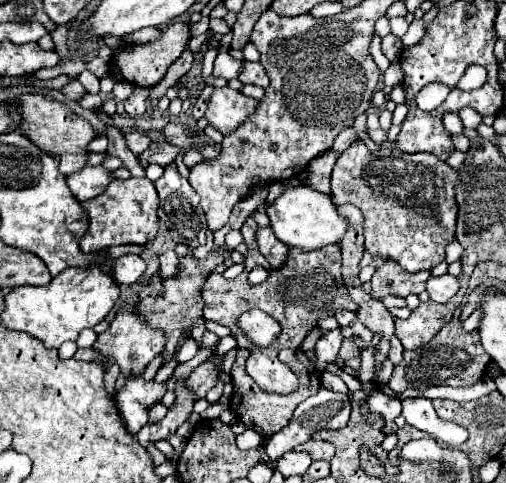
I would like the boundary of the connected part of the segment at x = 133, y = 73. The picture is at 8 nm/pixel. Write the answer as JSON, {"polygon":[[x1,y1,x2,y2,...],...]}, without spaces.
{"polygon":[[169,22,169,24,163,24,159,30,161,30,161,38,155,42,133,44,133,46,125,46,125,48,113,52,113,56,109,60,111,72,115,72,115,74,119,72,119,78,133,86,141,86,141,88,157,86,165,78,167,68,183,54,183,50,187,48,187,42,191,40,189,26,185,22]]}

